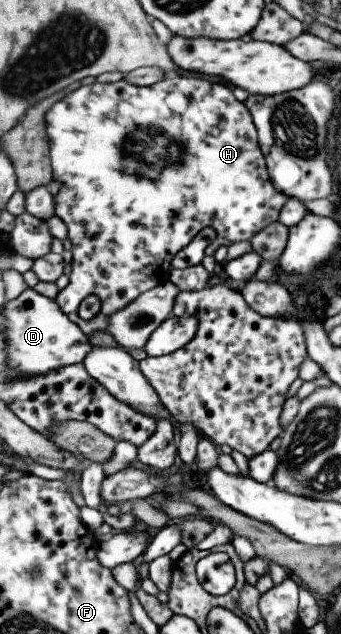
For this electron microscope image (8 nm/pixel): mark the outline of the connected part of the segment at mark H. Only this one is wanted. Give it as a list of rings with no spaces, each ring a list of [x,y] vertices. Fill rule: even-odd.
[[[174,74],[164,77],[160,82],[145,87],[135,87],[122,79],[113,83],[99,83],[95,81],[95,83],[80,86],[74,92],[64,95],[47,111],[45,115],[45,131],[50,140],[50,163],[52,168],[52,179],[46,185],[46,188],[52,195],[53,214],[64,222],[67,228],[67,238],[71,242],[71,263],[68,283],[58,291],[55,301],[59,305],[59,309],[64,313],[64,316],[70,322],[73,322],[87,337],[93,332],[98,332],[98,330],[106,332],[106,328],[109,325],[108,317],[132,303],[139,294],[168,281],[169,272],[172,270],[172,257],[194,239],[203,228],[210,227],[215,232],[214,240],[205,248],[206,256],[213,255],[219,246],[227,246],[228,248],[229,244],[249,241],[255,232],[264,228],[264,225],[277,220],[279,210],[289,199],[286,195],[276,192],[276,189],[268,180],[265,160],[257,143],[255,126],[244,103],[238,102],[228,87],[209,83],[204,78],[198,76],[179,76]],[[128,160],[134,160],[134,164],[136,164],[136,160],[138,162],[142,160],[144,164],[148,164],[148,172],[144,172],[144,176],[136,176],[136,172],[134,172],[134,176],[128,176]],[[88,294],[97,296],[100,302],[100,309],[92,318],[83,320],[78,317],[76,312],[78,304]]]

